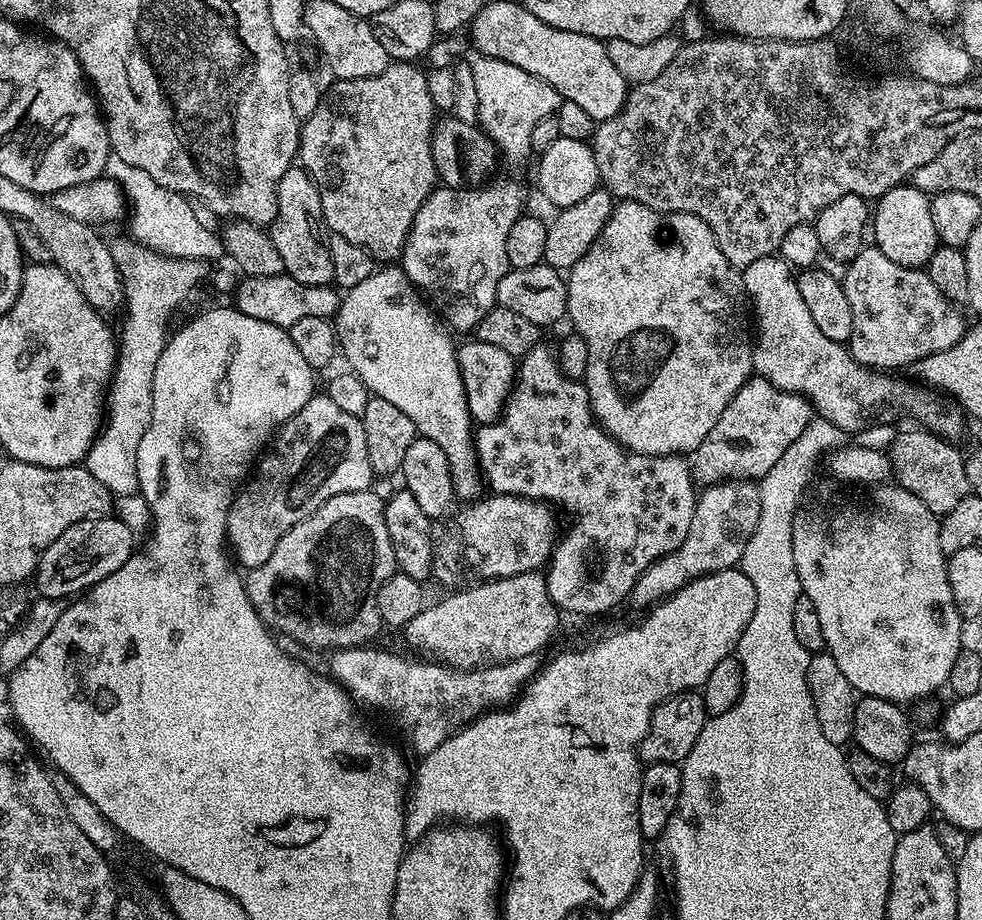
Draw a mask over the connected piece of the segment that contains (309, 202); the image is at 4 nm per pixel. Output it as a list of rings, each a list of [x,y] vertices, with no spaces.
[[[293,166],[282,174],[282,182],[278,182],[276,216],[270,225],[270,235],[287,275],[303,284],[333,283],[334,262],[330,262],[322,198],[318,198],[318,186],[314,186],[305,168]]]

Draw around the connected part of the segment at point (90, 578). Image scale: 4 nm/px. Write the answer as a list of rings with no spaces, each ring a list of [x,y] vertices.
[[[112,519],[83,520],[58,534],[58,538],[50,542],[50,546],[40,553],[34,573],[37,593],[40,596],[58,601],[63,601],[64,596],[75,597],[102,578],[114,574],[118,566],[127,562],[130,555],[128,528],[122,521]]]

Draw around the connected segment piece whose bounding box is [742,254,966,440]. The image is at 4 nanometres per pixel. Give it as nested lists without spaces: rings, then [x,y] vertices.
[[[777,255],[752,262],[742,270],[759,330],[753,345],[753,371],[788,393],[798,393],[812,405],[815,413],[846,434],[854,434],[875,423],[890,422],[904,412],[916,418],[929,431],[956,440],[966,421],[963,411],[941,393],[891,373],[857,363],[843,344],[827,338],[818,329],[802,294],[798,291],[791,265]]]

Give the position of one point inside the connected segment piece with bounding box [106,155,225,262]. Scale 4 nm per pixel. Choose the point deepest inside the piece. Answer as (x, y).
(163, 220)

